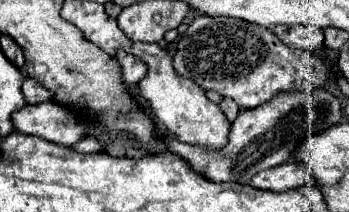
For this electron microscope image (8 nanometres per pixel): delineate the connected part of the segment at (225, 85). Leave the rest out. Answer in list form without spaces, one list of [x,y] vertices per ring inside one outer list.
[[[214,16],[194,18],[180,36],[172,64],[178,76],[188,76],[202,90],[230,96],[240,108],[256,108],[280,90],[322,88],[330,74],[330,64],[320,54],[288,48],[268,28],[238,18]]]

